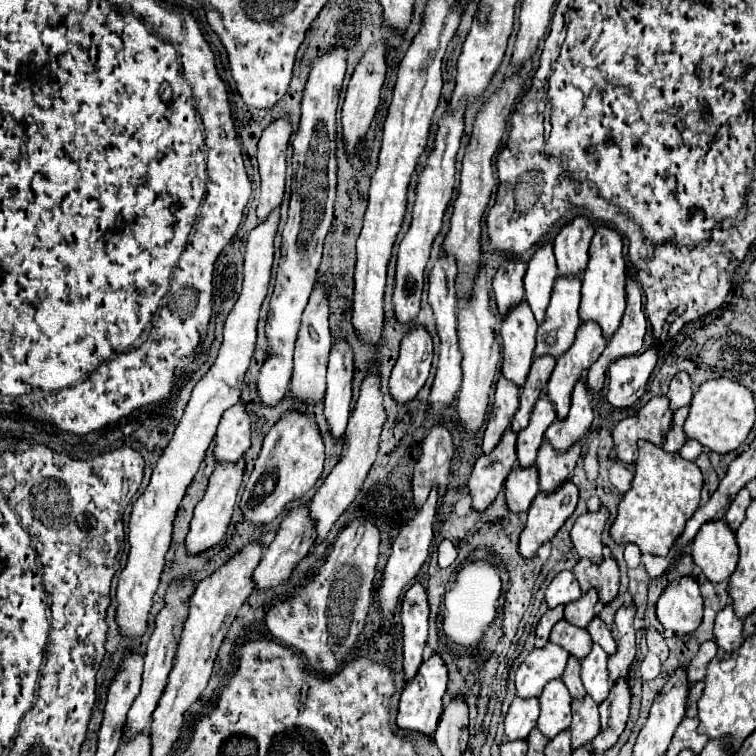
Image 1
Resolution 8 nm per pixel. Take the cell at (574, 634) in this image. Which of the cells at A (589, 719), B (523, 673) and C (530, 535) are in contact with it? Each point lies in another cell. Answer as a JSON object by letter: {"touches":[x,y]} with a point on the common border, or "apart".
{"A":"apart","B":{"touches":[560,646]},"C":"apart"}

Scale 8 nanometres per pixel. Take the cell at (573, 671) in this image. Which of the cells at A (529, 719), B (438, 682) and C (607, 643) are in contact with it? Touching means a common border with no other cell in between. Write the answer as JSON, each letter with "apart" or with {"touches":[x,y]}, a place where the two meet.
{"A":"apart","B":"apart","C":"apart"}

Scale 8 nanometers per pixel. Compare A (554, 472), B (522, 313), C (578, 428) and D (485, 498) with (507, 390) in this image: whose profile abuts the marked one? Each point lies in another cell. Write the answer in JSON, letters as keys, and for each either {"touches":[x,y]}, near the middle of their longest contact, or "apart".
{"A":"apart","B":{"touches":[509,379]},"C":"apart","D":{"touches":[498,443]}}

